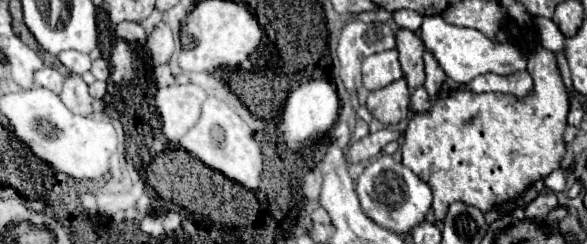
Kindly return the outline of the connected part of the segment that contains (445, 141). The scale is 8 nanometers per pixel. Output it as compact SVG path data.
M536 46L528 58L528 72L534 80L534 88L528 96L516 98L506 94L474 94L474 92L450 92L448 98L438 98L428 116L414 116L404 132L402 164L410 168L420 180L424 180L434 196L434 218L440 224L446 218L452 202L464 202L476 206L482 212L498 208L512 198L522 196L536 180L546 178L560 168L564 158L564 128L568 118L568 94L564 90L554 54Z

